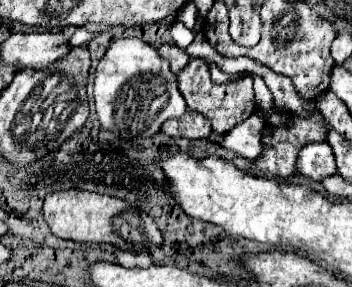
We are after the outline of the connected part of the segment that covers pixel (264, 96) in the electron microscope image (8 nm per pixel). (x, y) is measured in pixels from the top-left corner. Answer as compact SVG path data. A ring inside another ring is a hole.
M248 73L248 75L250 75L255 81L255 97L258 102L258 106L264 111L273 109L273 97L264 80L262 80L260 76L256 76L252 73Z

